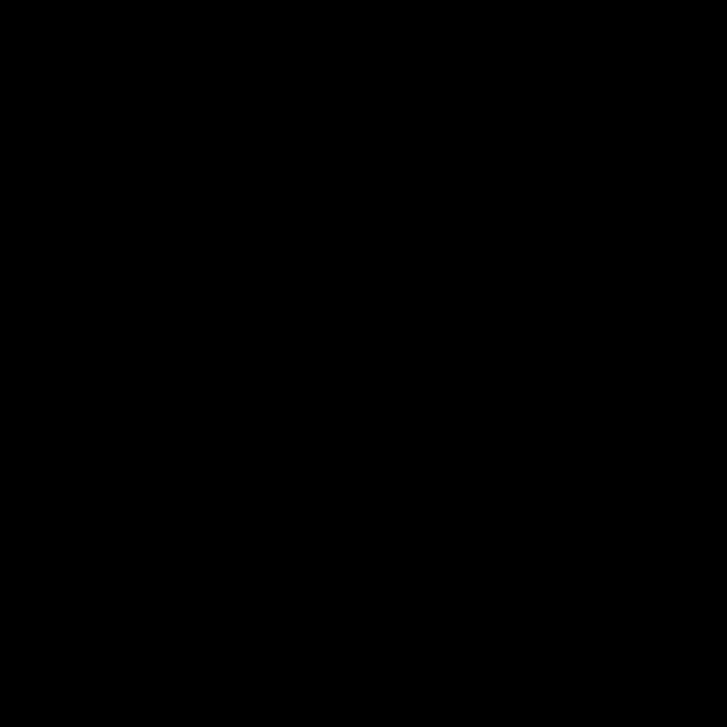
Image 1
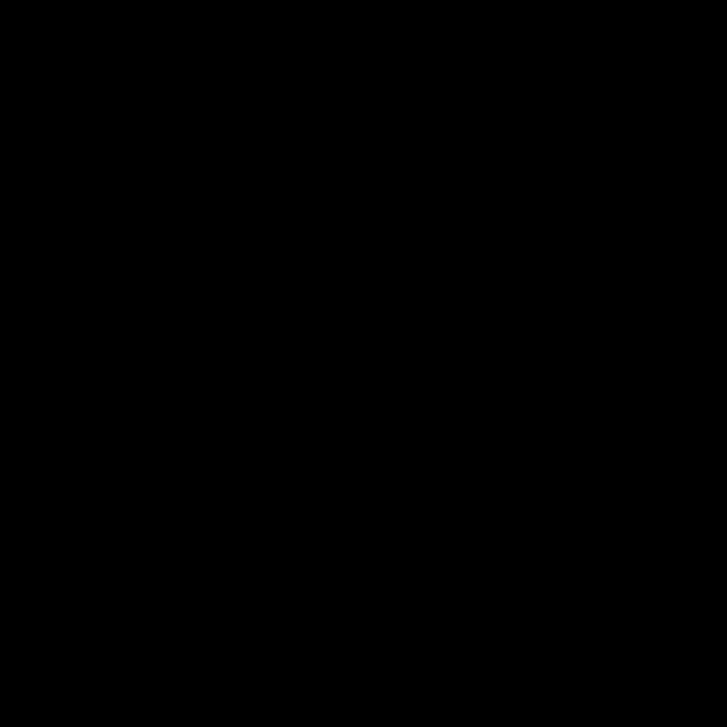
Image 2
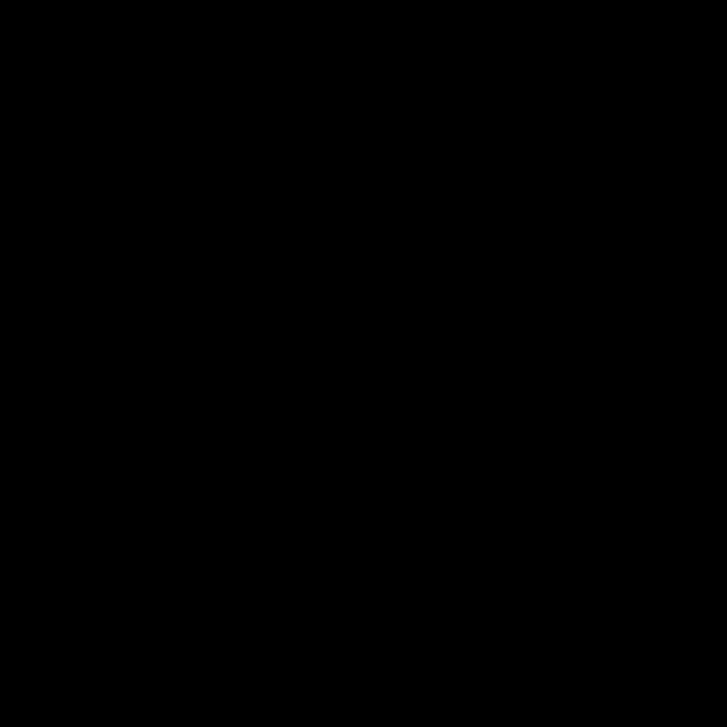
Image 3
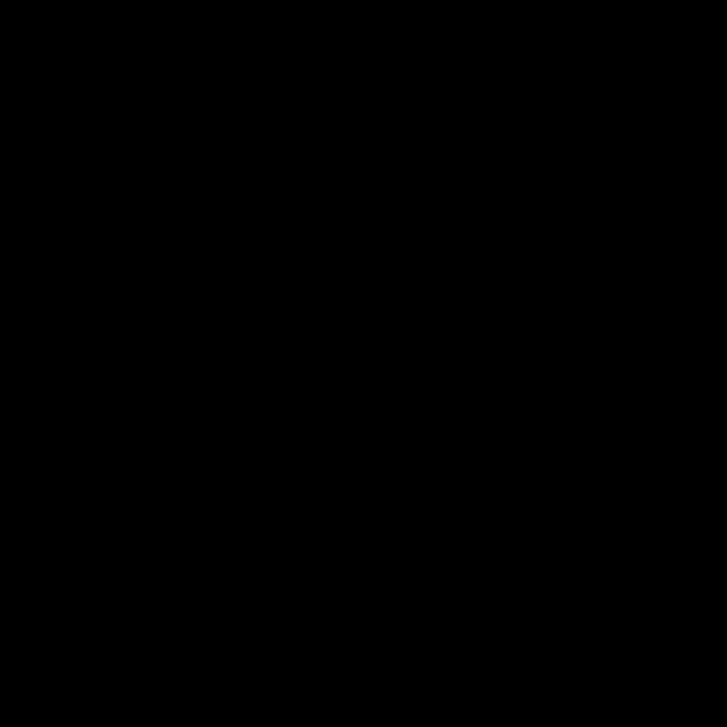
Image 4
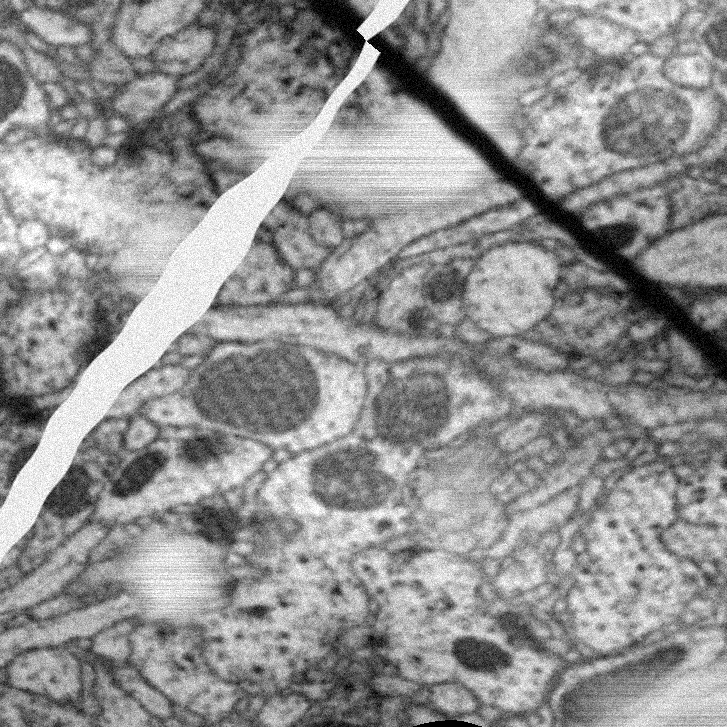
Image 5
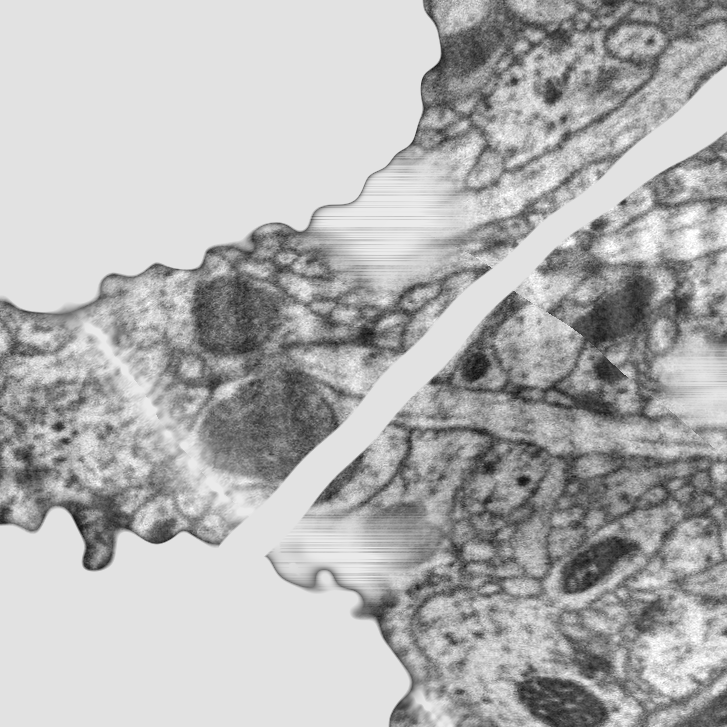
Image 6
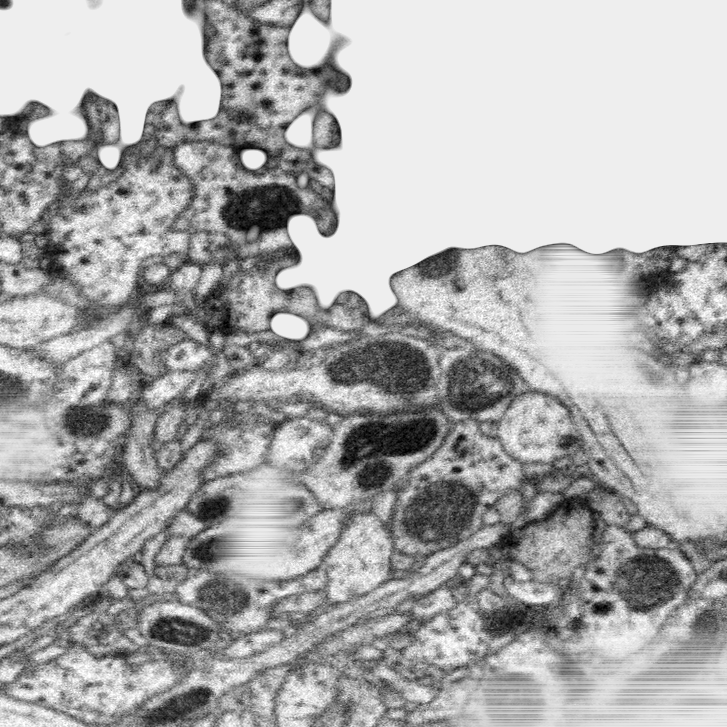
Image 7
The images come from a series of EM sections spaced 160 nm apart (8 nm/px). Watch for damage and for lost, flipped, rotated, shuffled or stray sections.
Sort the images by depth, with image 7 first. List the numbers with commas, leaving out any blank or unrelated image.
7, 5, 6

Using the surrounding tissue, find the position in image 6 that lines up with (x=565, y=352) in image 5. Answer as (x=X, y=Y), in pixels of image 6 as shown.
(x=599, y=402)

